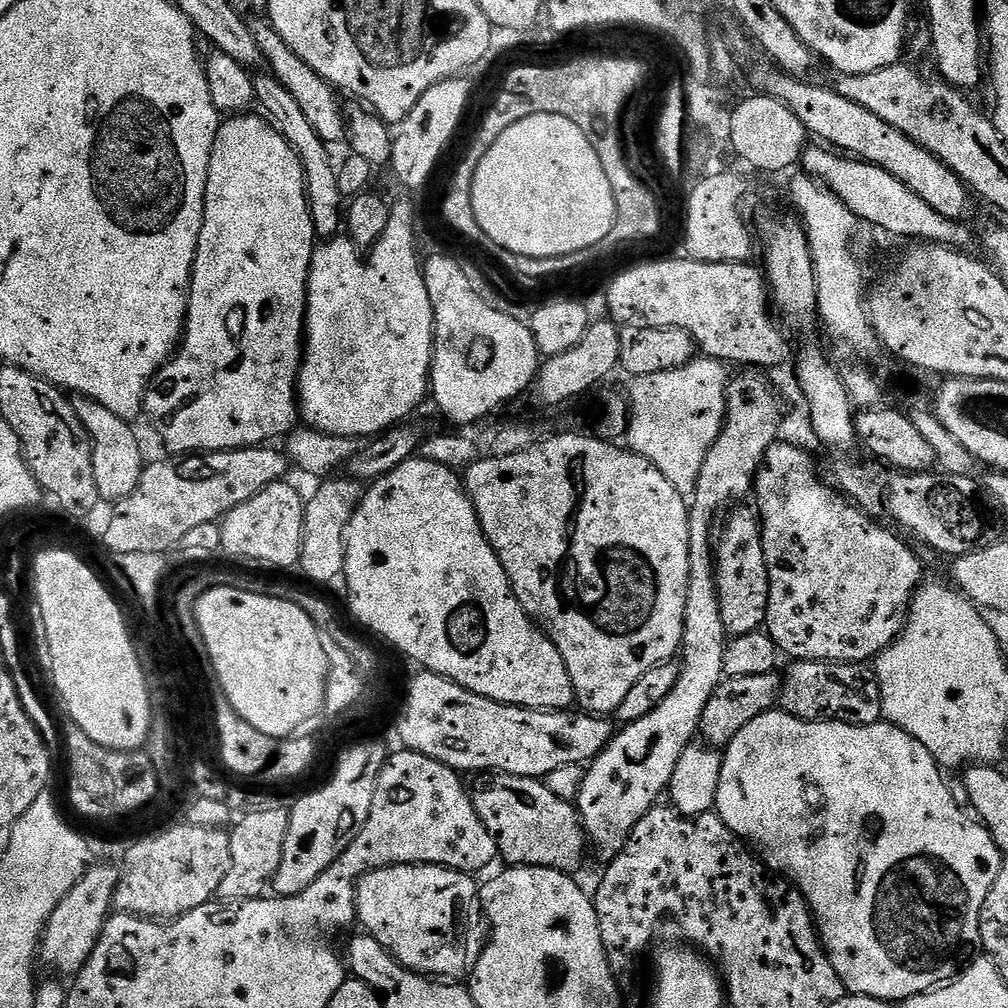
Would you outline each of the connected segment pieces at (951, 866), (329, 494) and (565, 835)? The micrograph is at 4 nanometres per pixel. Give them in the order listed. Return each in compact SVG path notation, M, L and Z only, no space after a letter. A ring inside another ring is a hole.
M783 710L763 712L761 716L754 718L750 726L743 728L728 743L723 753L714 809L716 815L735 836L747 842L753 849L760 848L759 859L773 873L794 882L795 887L800 889L812 914L820 943L823 944L828 961L834 966L838 978L844 983L845 993L889 1002L909 1000L914 994L929 992L931 988L951 981L975 955L974 950L981 947L981 908L994 879L1004 867L1004 856L987 828L971 815L966 816L957 806L951 790L944 785L943 775L945 773L930 754L930 750L926 750L922 742L892 724L800 720Z
M328 478L324 484L311 497L307 497L304 506L304 537L302 538L302 550L300 551L299 571L304 571L304 576L308 580L313 580L316 584L328 584L331 580L339 581L344 575L344 536L348 532L348 523L352 521L352 515L356 512L356 507L360 504L362 488L355 479Z
M480 774L470 784L470 795L482 826L490 830L497 853L512 866L553 868L576 874L584 864L586 833L573 801L558 798L543 779L534 776Z

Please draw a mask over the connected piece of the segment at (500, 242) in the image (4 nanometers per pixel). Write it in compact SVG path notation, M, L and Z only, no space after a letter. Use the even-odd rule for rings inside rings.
M558 114L527 116L514 122L514 126L502 130L502 134L496 139L494 146L490 146L490 150L486 150L482 162L478 162L476 173L472 179L472 205L474 206L474 218L478 218L478 226L482 226L482 230L492 240L496 248L505 248L516 256L529 256L531 260L537 262L549 260L555 256L569 256L575 252L592 248L596 244L604 244L610 230L616 225L616 192L610 186L610 178L606 178L606 170L602 170L602 162L598 158L594 146L588 141L586 134L582 134L582 130L578 126L574 126L574 122L570 122L570 118L562 118Z

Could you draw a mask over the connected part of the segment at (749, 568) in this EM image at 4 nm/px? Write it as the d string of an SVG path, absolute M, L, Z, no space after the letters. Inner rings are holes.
M736 506L727 513L724 537L719 537L714 552L716 566L716 593L720 599L720 613L725 633L729 637L761 631L768 609L768 571L760 541L757 513L751 507ZM732 512L732 513L731 513Z

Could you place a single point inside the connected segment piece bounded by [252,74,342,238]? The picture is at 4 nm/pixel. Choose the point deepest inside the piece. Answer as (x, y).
(320, 178)

